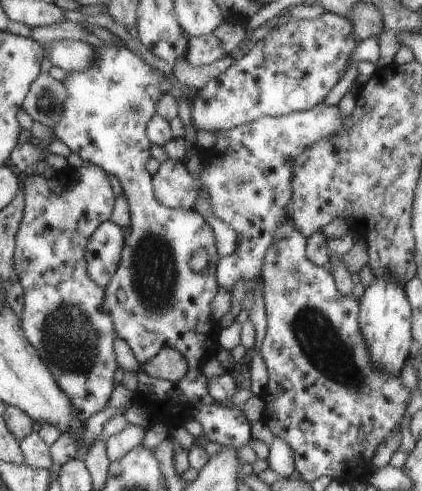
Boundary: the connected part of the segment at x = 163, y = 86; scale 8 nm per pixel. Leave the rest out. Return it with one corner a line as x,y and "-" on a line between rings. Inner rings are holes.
111,45
94,48
96,49
96,61
92,68
87,71
69,72
67,79
63,81
67,87
68,96
63,101
59,121
51,128
57,139
68,145
73,153
77,153
85,161
88,159
92,164
102,167
108,174
111,173
118,177
124,190
124,197
129,203
129,226
123,230
124,244
119,265
109,285
104,289
106,298
103,307
111,311
118,337
125,339
141,365
155,357
163,347
179,350
188,363
187,372
176,382
154,378
144,371
138,372
138,397
145,401
146,406
149,406
151,409
149,413
156,419
166,421
167,425
173,428
178,427
182,422
195,419
203,425
203,436
210,442
239,450
252,439
252,423
245,417
241,408
219,405
211,397
208,390
208,378
202,372
203,360
215,356
221,348
218,343
220,327
211,315
211,300
221,288
216,278
220,257
217,245
215,245
215,236
205,216
197,210
161,205
154,196
152,175
147,172
147,161
151,157
151,151
145,129
147,129
149,120
157,114
157,102
170,92
175,93
175,87
164,72
149,66
129,48
117,48
-
194,252
205,252
208,255
207,267
199,273
192,270
188,262
-
171,401
181,403
180,413
177,409
169,410
169,419
164,420
161,415
161,405
171,403

